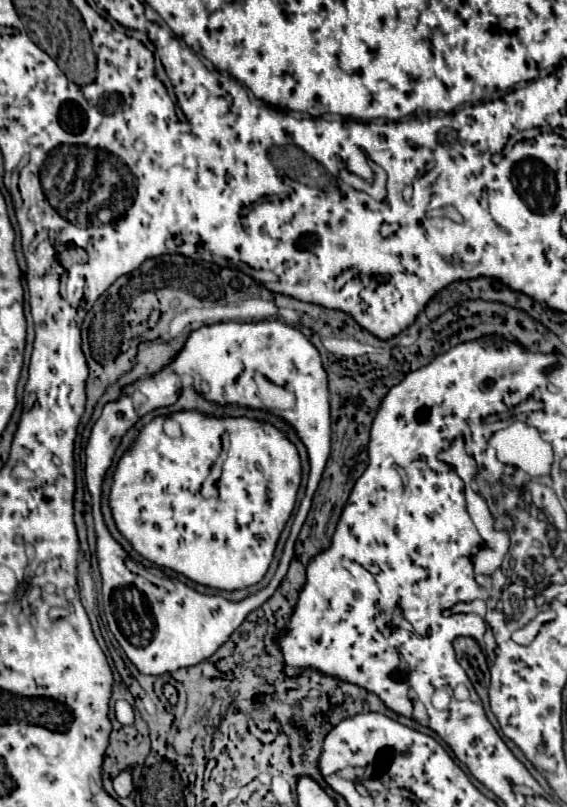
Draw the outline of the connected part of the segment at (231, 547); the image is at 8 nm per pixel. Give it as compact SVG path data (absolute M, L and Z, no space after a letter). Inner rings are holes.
M189 410L175 414L175 420L181 426L179 438L171 438L163 432L165 418L159 416L139 432L135 444L117 464L109 496L115 524L143 558L185 574L193 582L219 590L237 590L257 584L273 560L277 542L295 506L301 482L297 448L281 430L275 430L267 422L247 418L209 418L201 412ZM223 434L229 434L231 446L223 464L219 494L205 498L201 496L201 484L221 454ZM259 534L263 536L261 540L257 540Z

